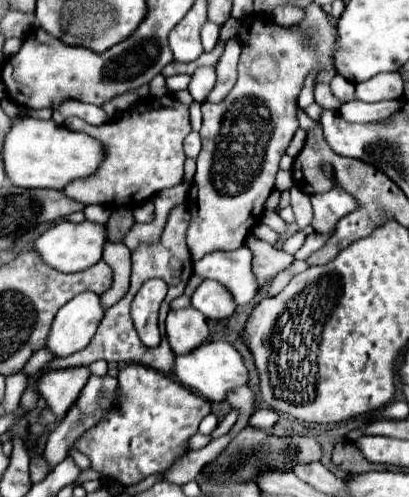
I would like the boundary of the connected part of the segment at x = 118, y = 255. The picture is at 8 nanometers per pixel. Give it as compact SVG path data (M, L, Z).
M106 242L106 250L104 250L104 258L106 264L112 266L114 270L114 286L110 288L110 292L114 294L102 294L102 306L106 306L106 310L110 306L114 306L114 302L118 302L126 292L128 292L128 286L130 286L130 250L124 246L124 244L112 244L112 242Z

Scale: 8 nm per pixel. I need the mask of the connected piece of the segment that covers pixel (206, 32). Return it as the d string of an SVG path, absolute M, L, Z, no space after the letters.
M206 22L206 26L202 26L202 46L204 46L204 52L210 52L216 46L218 32L220 32L220 28L214 26L212 22Z

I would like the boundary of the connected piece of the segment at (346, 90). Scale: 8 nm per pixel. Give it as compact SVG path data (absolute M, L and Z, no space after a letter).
M338 76L332 78L330 90L332 90L332 94L334 94L342 104L354 100L354 86L352 86L352 82L346 82L346 80L338 78Z

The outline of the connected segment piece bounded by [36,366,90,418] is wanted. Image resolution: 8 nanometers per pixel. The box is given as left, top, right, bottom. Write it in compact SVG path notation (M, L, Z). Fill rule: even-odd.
M86 366L62 368L62 370L46 370L38 376L38 392L50 404L52 412L60 418L78 398L82 386L88 382L90 370Z

